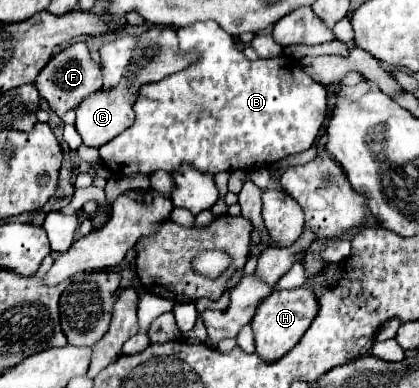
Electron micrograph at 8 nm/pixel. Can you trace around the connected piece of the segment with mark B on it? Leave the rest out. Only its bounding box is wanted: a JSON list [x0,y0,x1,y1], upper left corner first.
[100,20,328,174]

